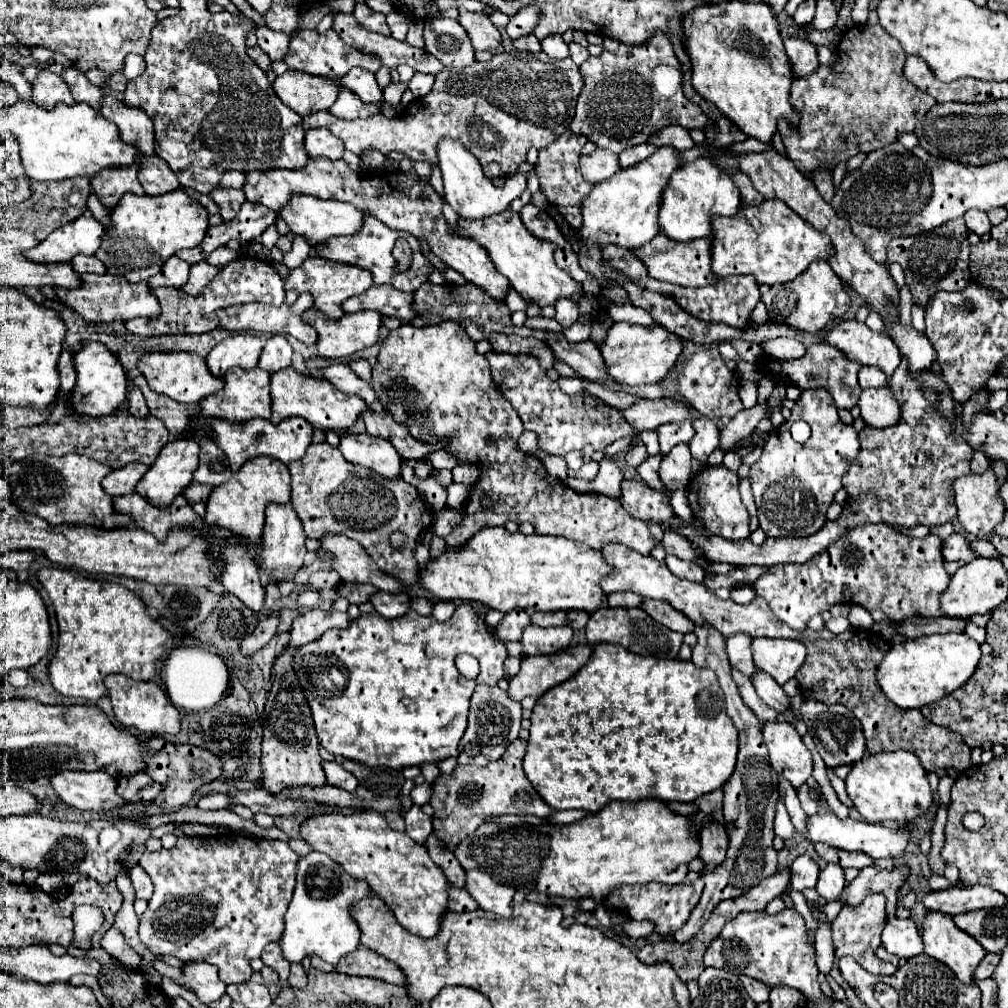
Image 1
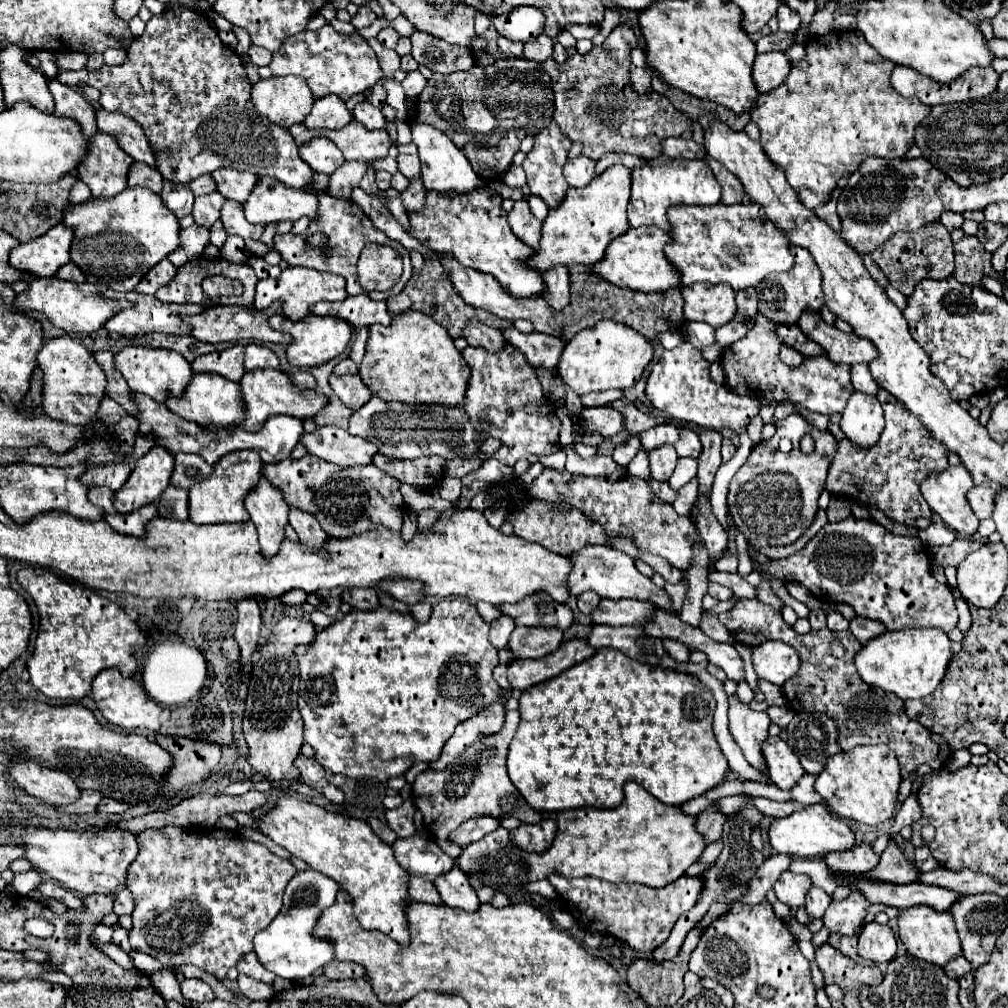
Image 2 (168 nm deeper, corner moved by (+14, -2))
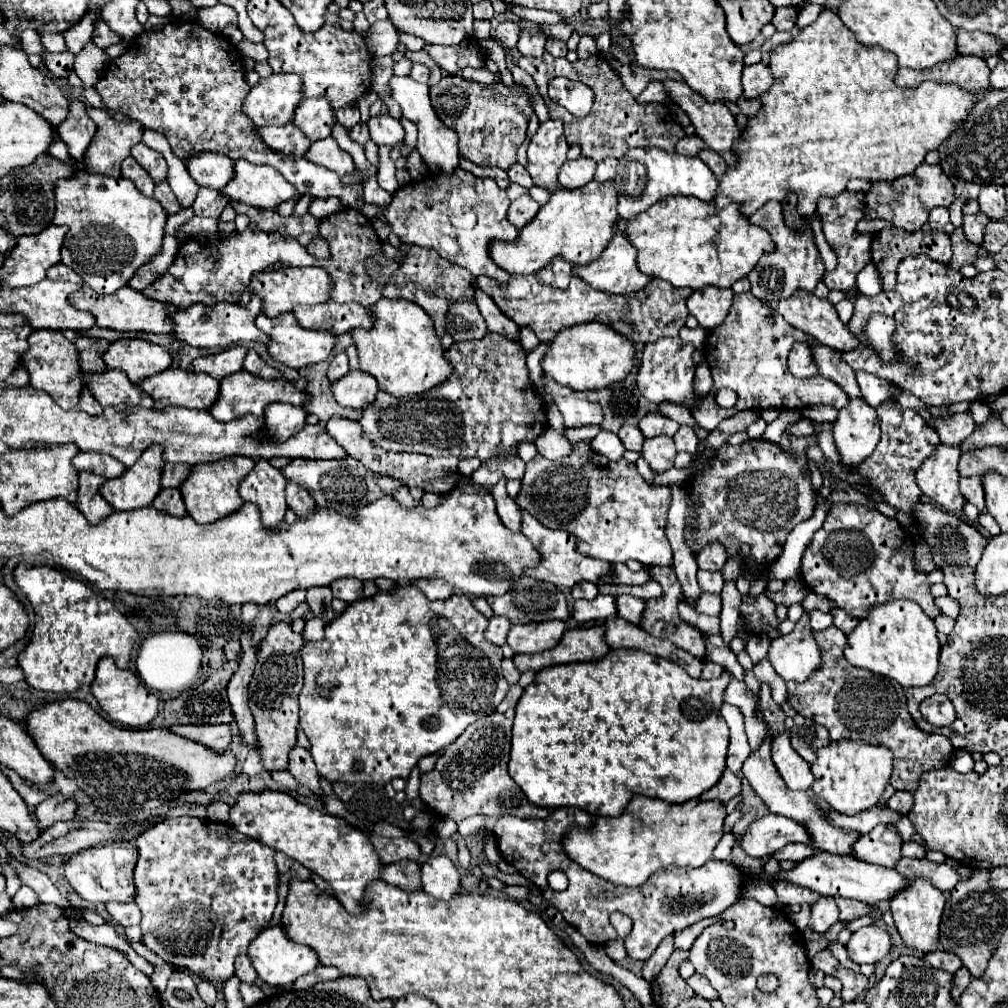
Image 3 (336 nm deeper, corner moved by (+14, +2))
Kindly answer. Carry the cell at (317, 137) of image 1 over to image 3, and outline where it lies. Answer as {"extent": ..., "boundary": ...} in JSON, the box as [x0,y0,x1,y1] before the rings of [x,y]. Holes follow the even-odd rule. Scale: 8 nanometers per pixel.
{"extent":[305,137,353,177],"boundary":[[[327,137],[327,139],[311,143],[309,151],[305,153],[305,159],[335,171],[339,177],[349,173],[349,171],[353,171],[351,155],[347,151],[343,151],[333,137]]]}

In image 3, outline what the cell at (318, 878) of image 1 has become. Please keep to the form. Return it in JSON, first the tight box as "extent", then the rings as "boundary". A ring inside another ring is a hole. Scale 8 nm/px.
{"extent":[247,925,319,987],"boundary":[[[279,925],[275,927],[269,927],[265,931],[261,931],[249,945],[249,951],[247,955],[251,957],[251,963],[257,971],[257,975],[269,983],[269,985],[277,985],[277,987],[283,987],[283,985],[291,985],[297,977],[313,971],[317,965],[319,965],[319,959],[317,959],[317,953],[307,947],[307,945],[301,945],[301,943],[295,943],[287,937],[285,929]]]}

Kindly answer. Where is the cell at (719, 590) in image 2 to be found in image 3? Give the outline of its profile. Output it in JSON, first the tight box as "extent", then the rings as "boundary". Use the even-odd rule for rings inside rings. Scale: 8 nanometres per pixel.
{"extent":[697,571,725,593],"boundary":[[[699,571],[697,573],[697,581],[701,585],[703,591],[707,593],[721,593],[723,585],[725,585],[725,579],[723,575],[717,571],[717,573],[711,573],[711,571]]]}

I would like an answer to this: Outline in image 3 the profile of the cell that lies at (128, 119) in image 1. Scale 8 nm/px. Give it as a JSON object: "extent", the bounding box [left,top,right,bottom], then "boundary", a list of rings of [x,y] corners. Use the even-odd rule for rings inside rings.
{"extent":[131,143,167,183],"boundary":[[[137,143],[133,149],[131,149],[131,155],[139,161],[139,165],[143,169],[147,169],[147,173],[151,175],[151,179],[155,183],[163,181],[167,177],[167,163],[165,159],[161,157],[161,153],[157,153],[155,149],[149,149],[147,145],[143,143]]]}

